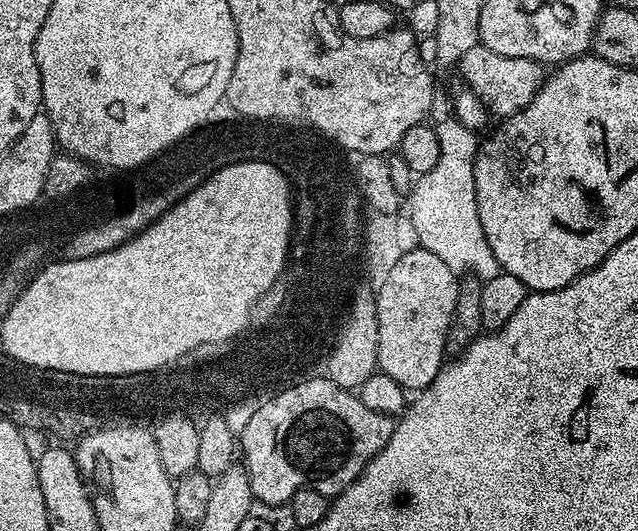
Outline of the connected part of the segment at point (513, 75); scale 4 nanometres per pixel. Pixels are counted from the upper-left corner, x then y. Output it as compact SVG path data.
M482 43L472 46L472 50L468 50L456 65L457 71L462 71L462 80L468 86L469 91L482 101L484 108L491 117L505 118L516 114L520 110L524 110L528 106L528 102L532 102L532 98L536 98L536 94L542 88L544 79L543 65L537 60L529 60L528 58L508 58L504 54L496 54L496 50L488 50Z

